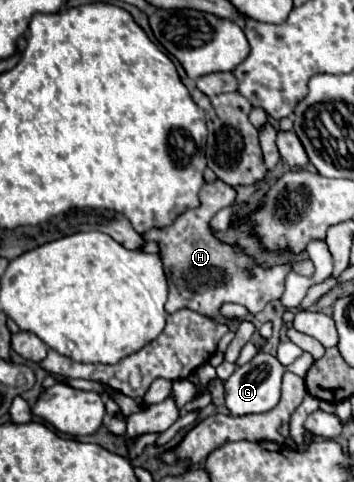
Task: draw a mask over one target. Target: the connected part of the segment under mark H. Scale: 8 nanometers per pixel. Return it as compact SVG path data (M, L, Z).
M219 179L213 183L205 183L199 193L201 207L185 211L169 227L153 229L143 235L145 241L159 243L159 257L161 257L161 263L163 263L163 269L167 275L167 283L169 283L169 299L165 305L167 313L187 307L199 315L209 317L215 323L231 325L233 321L239 321L239 319L229 319L229 317L221 315L223 303L245 305L255 315L255 313L263 311L263 307L269 301L275 301L281 297L281 293L285 289L287 273L295 271L305 277L313 275L315 269L309 259L275 265L275 267L263 267L263 265L255 263L255 259L249 257L243 249L235 249L235 247L219 241L213 235L211 217L219 209L233 205L235 197L237 197L237 191Z

